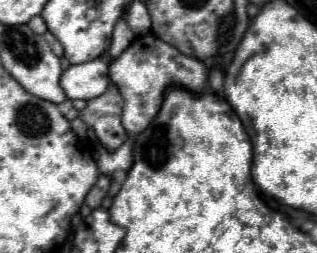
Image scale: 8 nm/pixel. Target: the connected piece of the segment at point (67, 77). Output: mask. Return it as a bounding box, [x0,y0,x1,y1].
[61,57,111,99]

